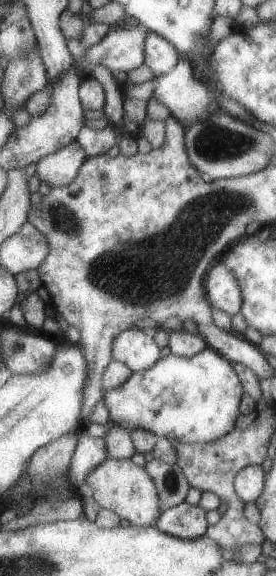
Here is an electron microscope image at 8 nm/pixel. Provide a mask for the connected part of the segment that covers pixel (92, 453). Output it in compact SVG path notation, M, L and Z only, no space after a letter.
M82 433L78 437L69 472L73 478L71 485L76 488L77 494L81 495L86 489L85 479L88 474L105 462L108 454L103 438L88 436L87 433Z

